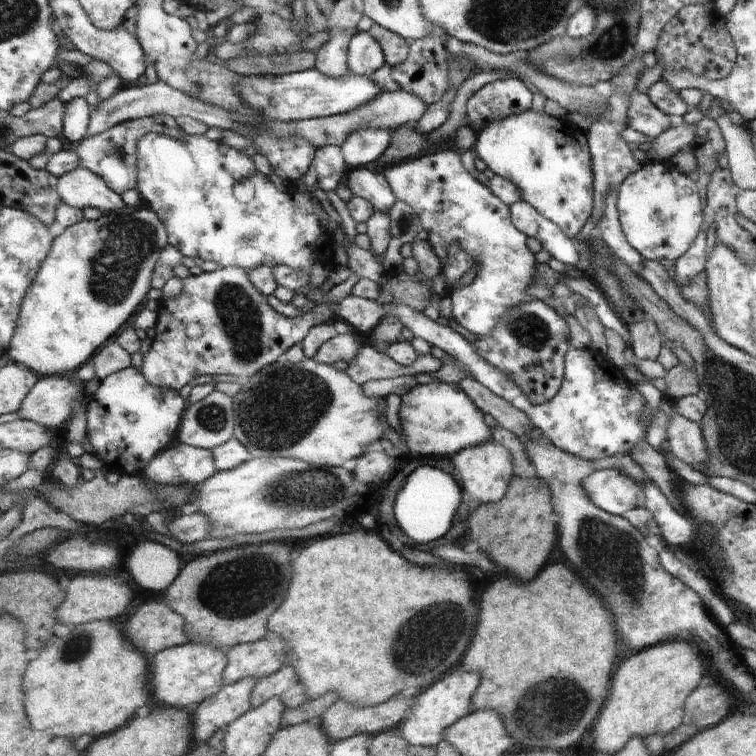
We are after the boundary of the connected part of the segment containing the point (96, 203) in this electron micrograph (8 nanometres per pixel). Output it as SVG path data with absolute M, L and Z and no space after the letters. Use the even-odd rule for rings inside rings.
M82 167L58 177L58 190L66 204L83 210L98 208L103 214L124 210L120 195L95 172Z

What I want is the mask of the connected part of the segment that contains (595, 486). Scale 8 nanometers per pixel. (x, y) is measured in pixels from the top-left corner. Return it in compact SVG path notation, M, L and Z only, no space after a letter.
M620 467L594 471L585 478L583 487L598 508L619 517L642 506L642 486Z

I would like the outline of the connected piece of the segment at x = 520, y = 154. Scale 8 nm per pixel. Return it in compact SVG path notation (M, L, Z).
M533 109L525 113L490 121L475 136L476 152L496 175L510 179L519 188L522 199L541 215L556 223L566 236L574 236L582 230L593 212L593 170L587 133L572 122L557 119Z

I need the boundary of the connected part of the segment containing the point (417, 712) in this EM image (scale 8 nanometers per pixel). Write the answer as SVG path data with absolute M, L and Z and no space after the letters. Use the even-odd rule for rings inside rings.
M454 670L446 674L446 678L435 682L424 690L416 693L414 710L406 717L403 726L400 727L402 736L414 746L436 747L444 741L445 730L453 725L453 722L470 714L473 708L473 696L480 685L478 672L466 672L466 670Z

